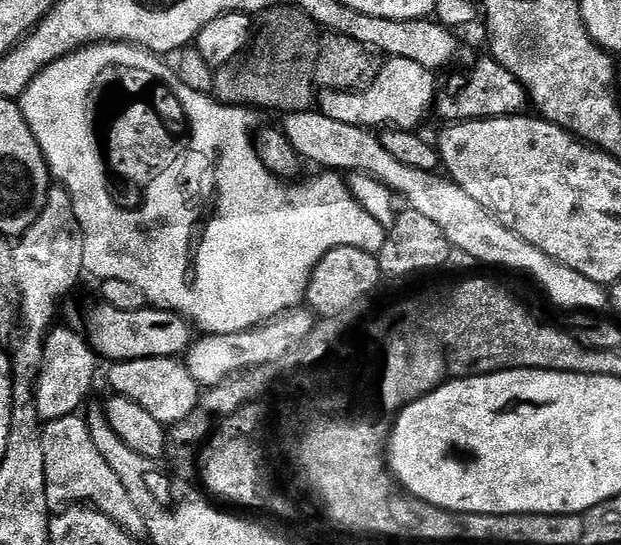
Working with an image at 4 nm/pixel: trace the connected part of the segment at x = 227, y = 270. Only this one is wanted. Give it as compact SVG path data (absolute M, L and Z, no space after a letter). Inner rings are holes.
M119 42L88 44L68 56L58 58L53 64L46 65L18 97L22 114L32 131L51 179L59 187L64 188L72 200L72 210L77 222L80 223L80 232L84 235L84 272L87 275L96 276L97 281L130 282L130 286L134 286L134 290L138 290L151 307L177 312L183 320L195 326L201 333L213 336L255 328L257 324L274 320L295 309L305 299L308 277L311 276L312 269L316 268L320 259L330 250L354 246L354 250L379 254L384 245L386 230L394 226L398 215L397 201L385 184L380 184L363 174L353 175L352 192L356 195L356 201L347 186L340 181L343 179L332 170L321 171L319 173L321 176L312 176L309 180L285 182L259 162L252 148L253 129L244 129L245 109L221 104L209 93L208 97L206 93L199 92L196 86L180 80L178 72L160 60L163 59L157 53L151 52L148 48L139 48L137 44ZM180 92L184 92L184 96L188 94L186 100L180 100Z

